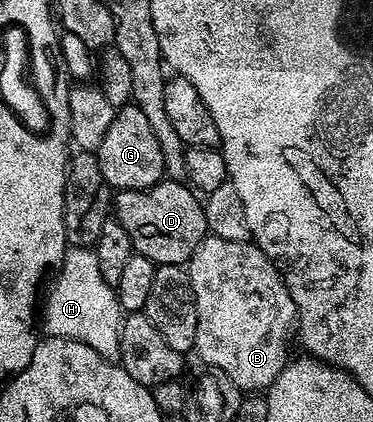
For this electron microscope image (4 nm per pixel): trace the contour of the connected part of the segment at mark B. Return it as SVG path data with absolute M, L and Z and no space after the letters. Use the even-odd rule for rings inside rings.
M207 234L200 242L200 246L196 246L196 250L190 255L188 271L192 282L192 294L196 294L196 318L198 319L196 322L196 342L194 343L196 356L199 356L207 364L207 369L228 377L243 393L254 394L259 390L269 388L280 374L282 367L288 363L286 351L290 348L290 340L292 344L292 337L295 335L298 322L298 307L296 302L292 302L292 294L282 280L282 275L278 272L274 261L265 256L258 245L253 242L228 242L228 238L216 238Z

